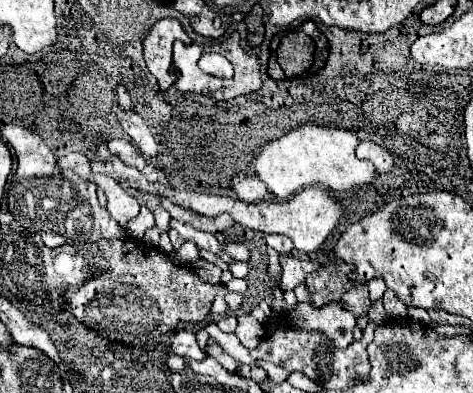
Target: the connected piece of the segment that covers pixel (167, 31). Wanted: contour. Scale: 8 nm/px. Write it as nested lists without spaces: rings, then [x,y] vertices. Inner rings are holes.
[[[165,17],[153,25],[143,41],[145,63],[163,89],[171,87],[177,79],[177,75],[171,71],[171,47],[177,39],[183,43],[191,43],[181,23],[173,17]]]

